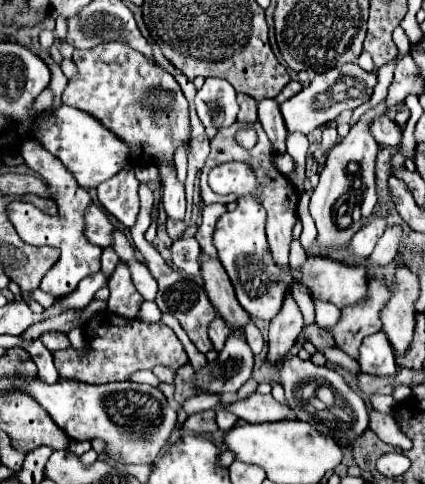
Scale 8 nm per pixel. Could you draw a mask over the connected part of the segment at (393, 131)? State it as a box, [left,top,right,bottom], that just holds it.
[371,115,401,145]

